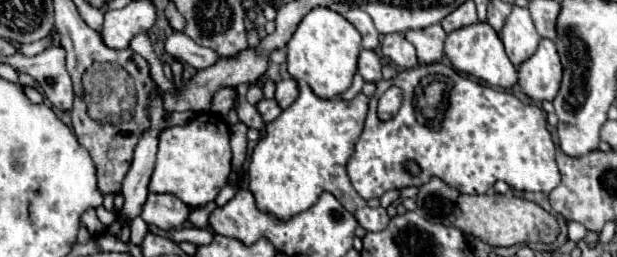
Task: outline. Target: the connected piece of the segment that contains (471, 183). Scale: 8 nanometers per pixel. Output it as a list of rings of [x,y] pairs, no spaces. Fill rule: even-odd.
[[[436,62],[418,64],[416,68],[402,70],[392,80],[382,80],[376,84],[376,94],[370,98],[364,132],[356,142],[356,150],[348,162],[348,176],[364,200],[380,198],[392,188],[418,188],[432,176],[444,180],[460,194],[486,194],[492,190],[496,180],[504,180],[512,190],[548,194],[554,190],[554,186],[558,186],[558,166],[554,156],[556,146],[546,128],[546,116],[538,106],[524,106],[510,92],[482,86],[476,80],[460,76],[450,66]],[[430,74],[442,74],[452,80],[444,120],[438,128],[420,124],[414,110],[416,84]],[[390,86],[402,88],[404,102],[392,120],[382,122],[376,116],[376,102]],[[404,160],[418,162],[422,174],[410,176],[404,170]]]

